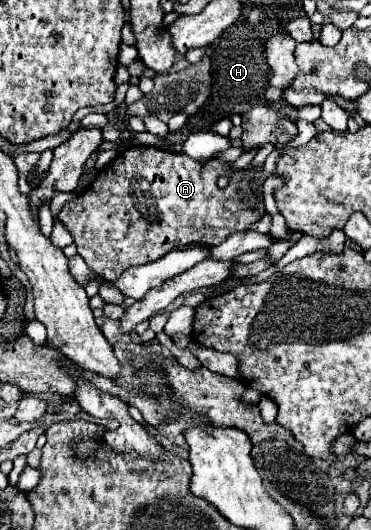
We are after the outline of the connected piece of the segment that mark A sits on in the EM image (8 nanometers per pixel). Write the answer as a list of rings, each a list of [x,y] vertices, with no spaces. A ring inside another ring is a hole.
[[[135,145],[119,153],[105,169],[99,171],[95,181],[81,191],[81,195],[73,197],[69,203],[63,205],[59,219],[69,229],[75,239],[77,253],[85,259],[85,263],[107,281],[115,281],[121,273],[129,267],[145,265],[157,261],[165,253],[173,249],[181,249],[195,243],[205,245],[219,245],[231,233],[247,231],[257,223],[267,211],[263,203],[263,193],[259,187],[263,165],[253,169],[251,177],[251,193],[241,199],[239,197],[239,181],[245,179],[245,169],[233,169],[231,161],[209,159],[209,161],[195,161],[185,153],[173,153],[161,147],[151,145]],[[219,175],[229,177],[227,189],[217,187]],[[251,201],[257,201],[257,207],[251,207]]]

